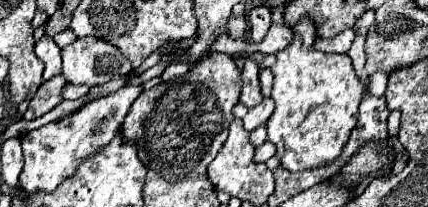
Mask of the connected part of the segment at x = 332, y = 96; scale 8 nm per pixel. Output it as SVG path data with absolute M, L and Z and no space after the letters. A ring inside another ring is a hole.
M301 18L297 26L293 26L293 42L285 50L277 52L277 62L271 68L273 70L273 94L277 108L271 114L267 122L267 140L275 144L277 158L281 166L285 166L289 172L301 172L301 170L313 170L321 168L329 162L335 162L339 154L343 152L343 146L349 140L349 134L357 122L357 108L363 96L363 84L359 82L351 58L345 54L323 54L313 50L313 42L317 38L315 26L309 18Z

